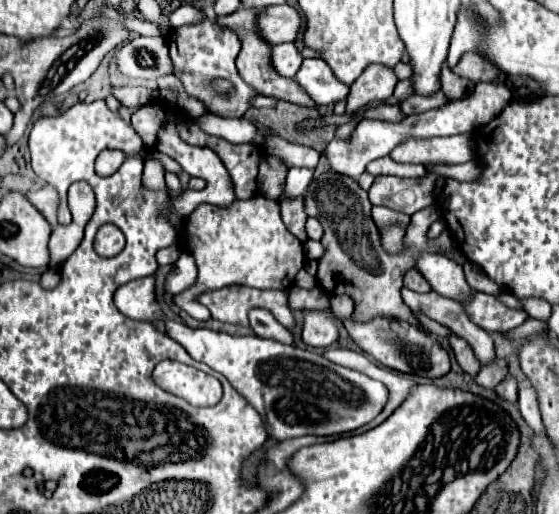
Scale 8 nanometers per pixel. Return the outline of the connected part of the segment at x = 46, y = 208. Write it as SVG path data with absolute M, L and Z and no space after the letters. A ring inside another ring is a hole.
M43 186L37 192L27 194L31 202L43 212L43 216L49 220L51 226L57 226L57 206L59 206L59 194L53 186Z

